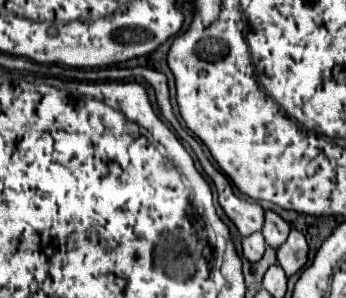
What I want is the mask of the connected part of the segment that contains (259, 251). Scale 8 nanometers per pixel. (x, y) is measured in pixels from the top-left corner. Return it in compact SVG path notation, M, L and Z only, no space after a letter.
M256 232L254 236L248 236L248 238L242 240L242 252L244 252L244 258L248 262L258 262L262 258L264 250L266 250L266 242L264 242L260 232Z

